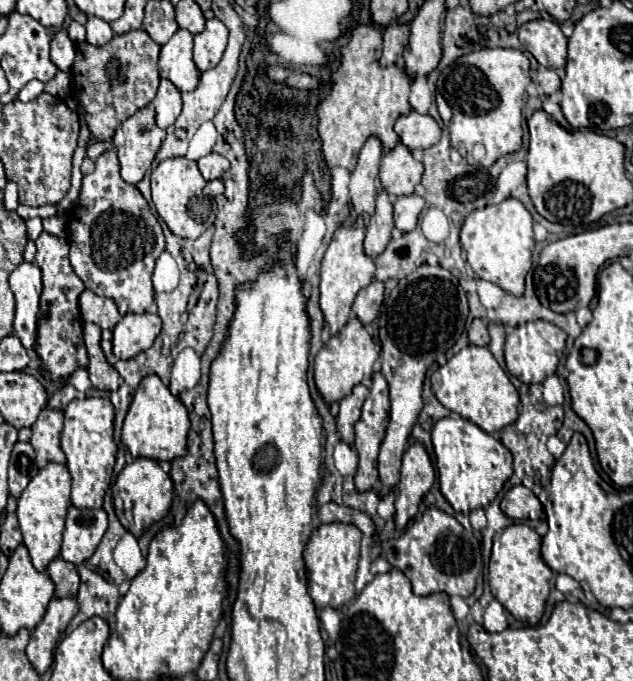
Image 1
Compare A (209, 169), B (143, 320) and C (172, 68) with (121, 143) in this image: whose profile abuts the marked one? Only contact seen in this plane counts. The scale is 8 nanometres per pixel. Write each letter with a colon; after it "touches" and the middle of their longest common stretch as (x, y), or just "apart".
A: apart
B: apart
C: apart

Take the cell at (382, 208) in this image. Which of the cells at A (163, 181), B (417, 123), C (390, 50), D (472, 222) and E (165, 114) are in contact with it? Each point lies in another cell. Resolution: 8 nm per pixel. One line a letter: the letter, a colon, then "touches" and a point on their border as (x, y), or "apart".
A: apart
B: apart
C: apart
D: apart
E: apart

